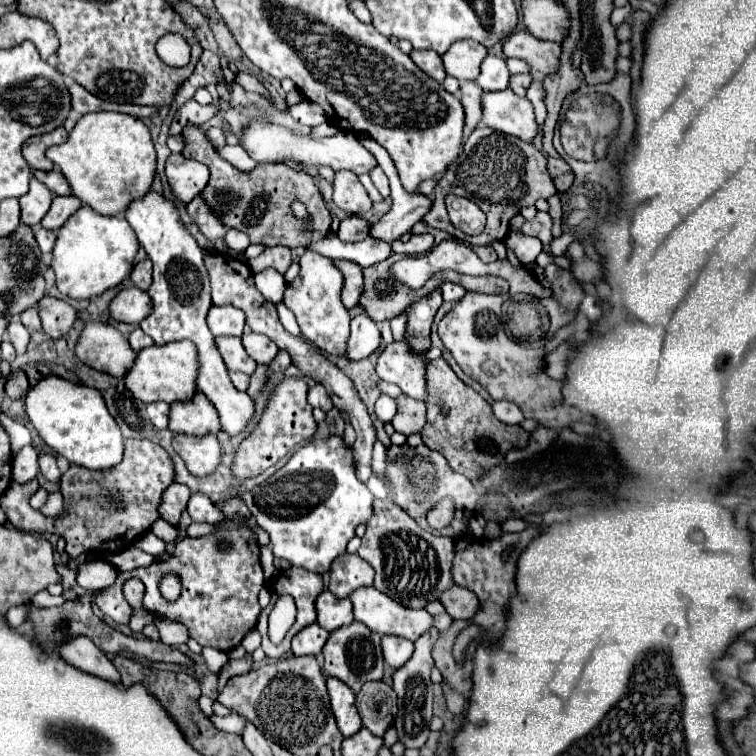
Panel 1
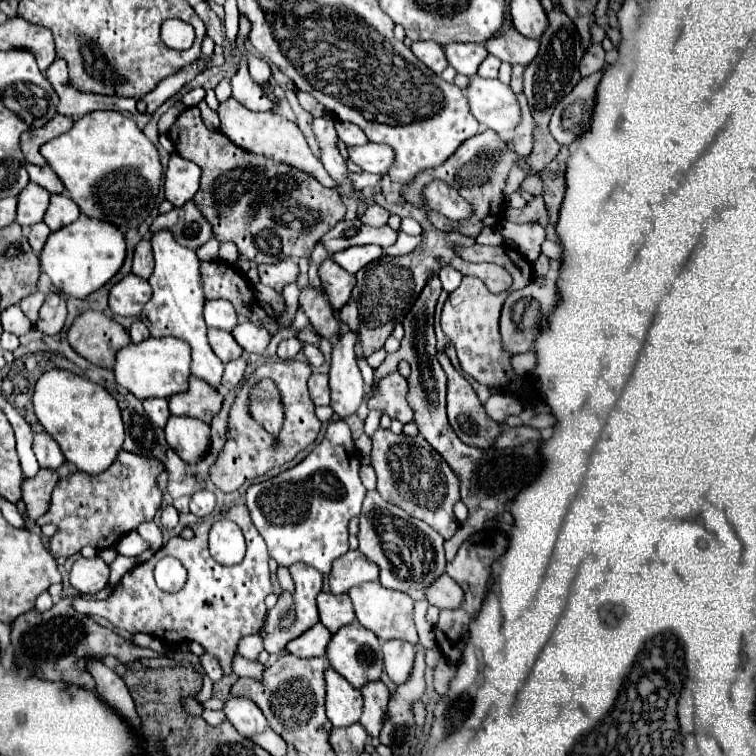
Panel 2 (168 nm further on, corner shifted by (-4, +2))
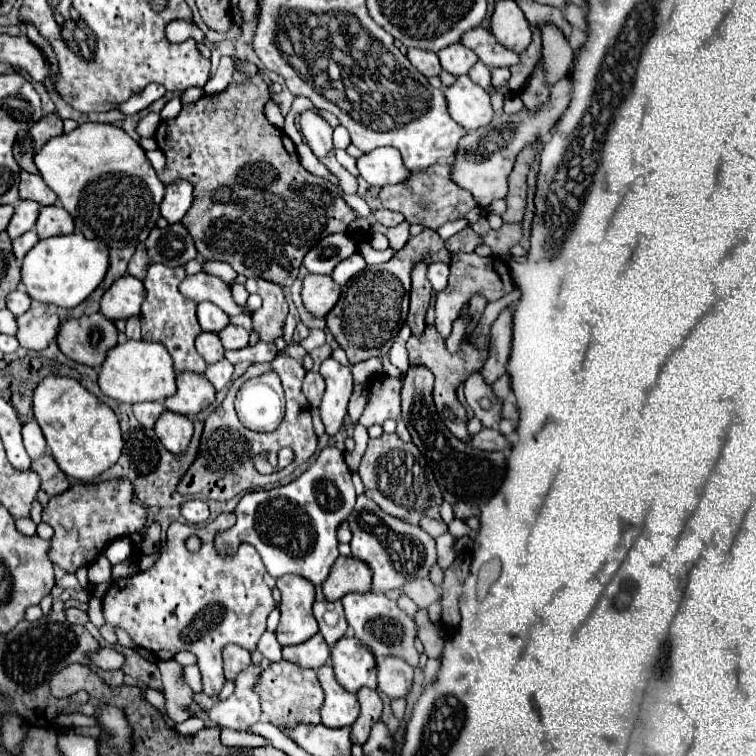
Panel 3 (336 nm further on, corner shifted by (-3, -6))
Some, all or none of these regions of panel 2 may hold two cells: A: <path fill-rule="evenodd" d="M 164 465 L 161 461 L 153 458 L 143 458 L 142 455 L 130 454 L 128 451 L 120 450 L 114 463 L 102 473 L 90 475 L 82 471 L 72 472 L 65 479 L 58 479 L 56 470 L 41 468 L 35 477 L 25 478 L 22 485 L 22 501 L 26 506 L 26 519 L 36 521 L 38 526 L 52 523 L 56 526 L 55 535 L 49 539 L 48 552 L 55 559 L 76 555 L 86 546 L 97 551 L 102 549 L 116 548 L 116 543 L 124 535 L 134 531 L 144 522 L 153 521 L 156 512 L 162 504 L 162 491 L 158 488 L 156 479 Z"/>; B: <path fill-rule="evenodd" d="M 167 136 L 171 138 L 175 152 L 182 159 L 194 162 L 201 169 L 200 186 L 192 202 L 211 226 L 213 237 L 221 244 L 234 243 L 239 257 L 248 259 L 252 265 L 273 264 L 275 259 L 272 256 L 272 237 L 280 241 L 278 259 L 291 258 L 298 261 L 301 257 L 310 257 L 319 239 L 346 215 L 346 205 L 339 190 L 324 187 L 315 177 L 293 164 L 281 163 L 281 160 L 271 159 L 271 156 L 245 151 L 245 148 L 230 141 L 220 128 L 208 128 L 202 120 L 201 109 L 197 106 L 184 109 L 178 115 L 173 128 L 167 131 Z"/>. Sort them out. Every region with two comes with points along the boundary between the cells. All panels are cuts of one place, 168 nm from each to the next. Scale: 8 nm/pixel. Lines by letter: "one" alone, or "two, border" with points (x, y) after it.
A: two, border (59, 480), (51, 490), (47, 509), (37, 521)
B: one

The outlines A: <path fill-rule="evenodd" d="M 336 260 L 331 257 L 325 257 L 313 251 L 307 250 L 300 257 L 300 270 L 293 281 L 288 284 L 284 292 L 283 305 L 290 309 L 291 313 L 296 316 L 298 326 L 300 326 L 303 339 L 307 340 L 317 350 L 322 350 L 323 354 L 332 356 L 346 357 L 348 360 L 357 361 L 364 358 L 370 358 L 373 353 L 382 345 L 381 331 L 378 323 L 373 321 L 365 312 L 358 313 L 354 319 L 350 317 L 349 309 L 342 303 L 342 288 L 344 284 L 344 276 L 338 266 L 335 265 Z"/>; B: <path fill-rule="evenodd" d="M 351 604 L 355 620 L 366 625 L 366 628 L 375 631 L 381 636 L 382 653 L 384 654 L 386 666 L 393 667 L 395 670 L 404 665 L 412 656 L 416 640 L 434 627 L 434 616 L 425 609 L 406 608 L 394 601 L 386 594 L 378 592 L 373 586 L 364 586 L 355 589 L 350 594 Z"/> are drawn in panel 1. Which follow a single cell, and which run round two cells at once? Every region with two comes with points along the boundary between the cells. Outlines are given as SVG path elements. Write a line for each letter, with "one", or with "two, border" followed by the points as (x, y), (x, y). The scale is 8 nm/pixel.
A: two, border (351, 318), (346, 350), (347, 357)
B: two, border (381, 636), (383, 634), (398, 634), (414, 642)

